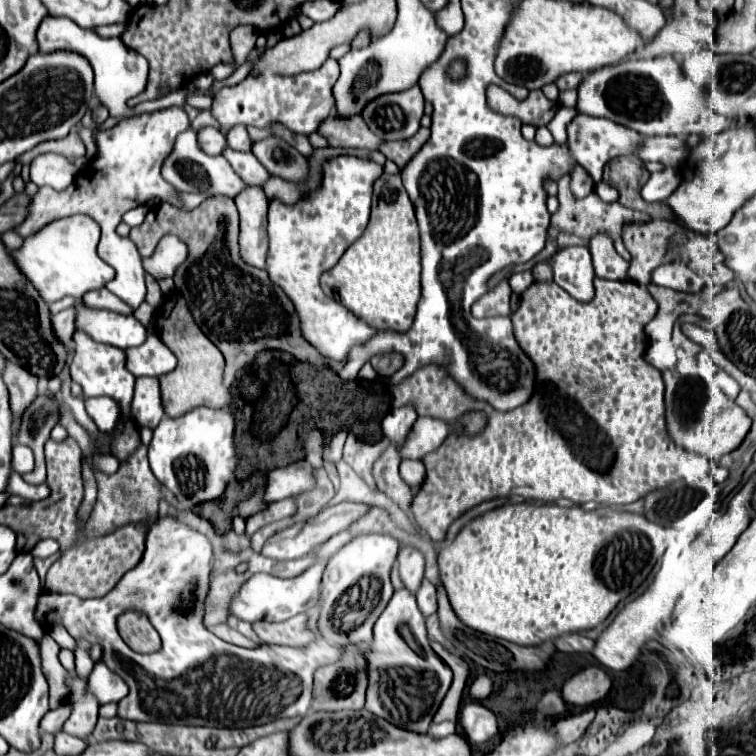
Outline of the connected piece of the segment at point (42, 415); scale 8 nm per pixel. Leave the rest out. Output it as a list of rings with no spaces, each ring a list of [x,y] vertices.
[[[42,391],[38,393],[36,401],[24,411],[24,417],[20,417],[16,441],[30,447],[34,451],[34,471],[26,473],[24,479],[32,485],[46,481],[46,463],[44,463],[44,443],[48,439],[48,433],[52,427],[60,421],[58,411],[58,395],[46,397]]]

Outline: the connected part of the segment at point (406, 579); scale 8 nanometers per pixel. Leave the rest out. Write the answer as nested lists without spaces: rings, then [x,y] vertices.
[[[404,547],[404,549],[400,549],[400,553],[396,557],[396,565],[398,565],[398,573],[400,573],[404,587],[410,593],[416,593],[420,589],[422,579],[424,579],[424,557],[422,557],[422,553],[418,549]]]

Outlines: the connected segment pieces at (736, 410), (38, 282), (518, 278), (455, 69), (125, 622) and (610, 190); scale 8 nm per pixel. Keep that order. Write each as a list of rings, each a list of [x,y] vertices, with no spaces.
[[[680,357],[674,371],[662,373],[666,385],[666,429],[680,449],[684,447],[686,451],[716,461],[722,455],[732,453],[732,449],[740,447],[740,441],[744,441],[752,425],[752,419],[746,415],[744,409],[740,409],[734,401],[730,401],[718,387],[702,381],[700,373],[696,371],[684,373],[684,369],[688,367],[716,367],[716,365],[710,357],[708,359]]]
[[[72,215],[66,219],[56,219],[44,225],[40,233],[26,237],[22,247],[12,249],[12,259],[20,265],[20,271],[32,285],[36,285],[40,297],[46,303],[60,301],[62,297],[70,295],[82,299],[84,293],[92,289],[104,287],[110,279],[114,279],[114,269],[104,263],[98,253],[96,245],[100,241],[100,229],[96,221],[86,215]]]
[[[522,271],[522,273],[514,273],[510,277],[510,287],[516,295],[520,295],[528,285],[532,285],[534,279],[532,279],[532,273],[530,271]]]
[[[456,59],[456,61],[452,61],[452,65],[448,67],[448,77],[450,79],[460,79],[460,77],[464,77],[466,75],[466,63],[464,63],[464,59]]]
[[[128,611],[118,619],[118,631],[122,639],[138,653],[152,653],[160,649],[160,637],[150,625],[146,615]]]
[[[600,183],[600,185],[596,185],[596,195],[598,195],[602,201],[616,201],[618,191],[616,191],[614,187],[606,185],[606,183]]]

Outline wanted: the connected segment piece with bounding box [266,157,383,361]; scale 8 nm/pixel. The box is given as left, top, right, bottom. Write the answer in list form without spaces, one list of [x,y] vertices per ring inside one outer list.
[[[334,157],[324,161],[322,165],[324,177],[322,185],[316,191],[310,191],[302,199],[298,199],[292,205],[286,205],[278,199],[272,199],[268,205],[268,275],[272,277],[274,285],[282,287],[288,299],[294,303],[294,309],[300,317],[300,331],[304,333],[304,339],[314,345],[314,349],[332,361],[342,361],[346,353],[364,341],[368,341],[374,335],[374,329],[352,315],[344,305],[328,299],[320,289],[320,275],[328,269],[332,269],[338,259],[344,255],[344,251],[362,235],[362,231],[368,225],[371,211],[374,181],[382,174],[383,167],[368,159],[358,157]]]

